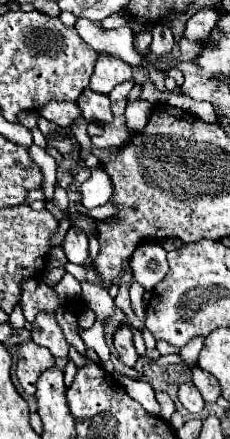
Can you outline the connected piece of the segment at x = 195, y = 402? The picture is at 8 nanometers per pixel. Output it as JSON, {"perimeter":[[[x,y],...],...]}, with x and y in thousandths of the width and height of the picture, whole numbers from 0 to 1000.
{"perimeter":[[[839,870],[787,875],[770,902],[778,902],[778,916],[796,920],[796,929],[813,929],[822,938],[848,943],[848,938],[874,938],[874,934],[883,934],[883,902],[874,902],[874,893],[848,884]]]}

